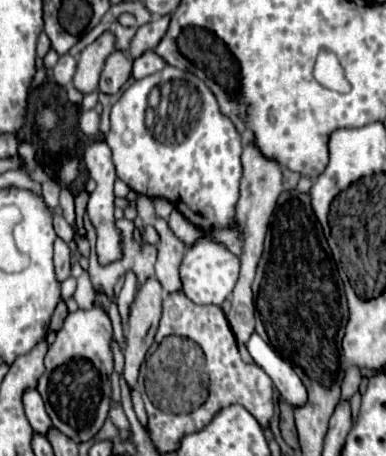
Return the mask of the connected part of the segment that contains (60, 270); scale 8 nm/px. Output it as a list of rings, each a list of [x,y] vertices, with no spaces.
[[[57,238],[55,240],[55,258],[53,258],[53,264],[55,264],[55,276],[59,282],[67,280],[69,274],[71,274],[71,256],[69,256],[69,246]]]

